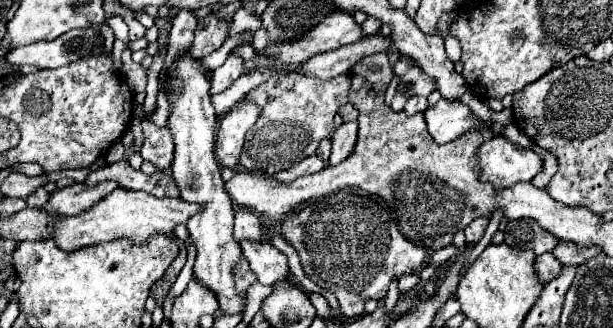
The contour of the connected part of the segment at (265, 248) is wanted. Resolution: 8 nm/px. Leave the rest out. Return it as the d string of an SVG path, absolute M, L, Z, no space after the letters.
M250 241L240 243L244 257L250 263L250 269L256 273L262 285L274 285L280 279L288 277L288 259L274 245L254 245Z

